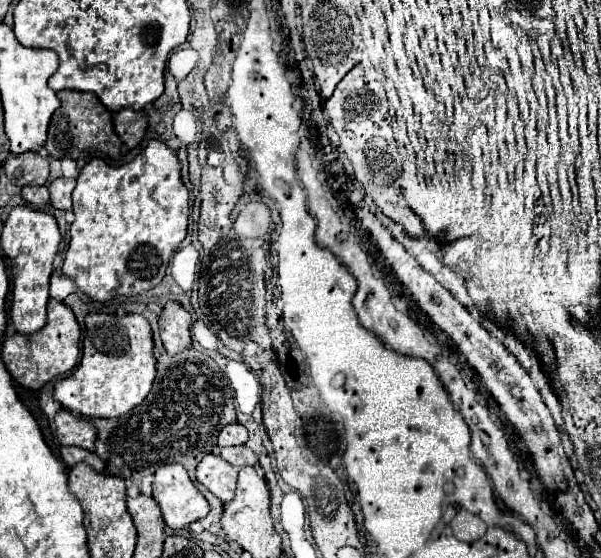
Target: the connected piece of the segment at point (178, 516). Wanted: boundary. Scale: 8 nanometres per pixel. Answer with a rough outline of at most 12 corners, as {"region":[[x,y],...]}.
{"region":[[161,465],[153,499],[173,531],[209,513],[181,465]]}

